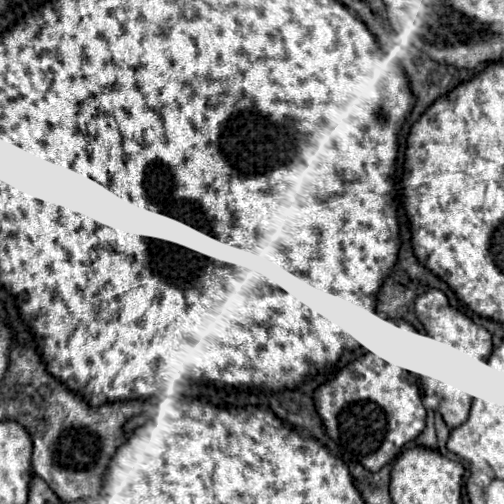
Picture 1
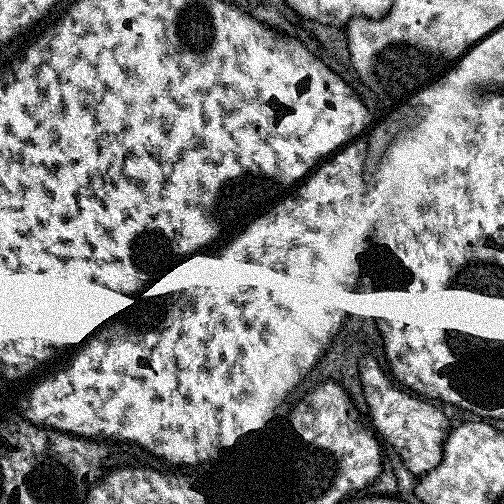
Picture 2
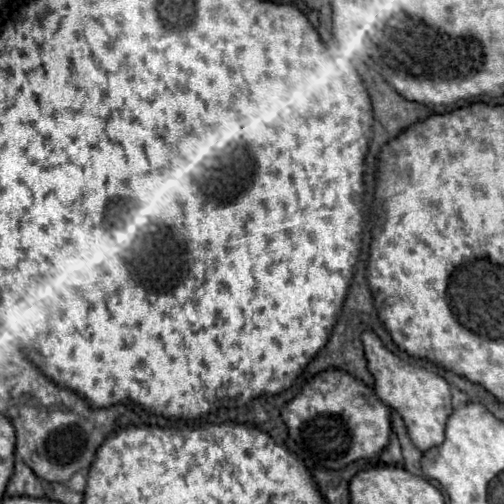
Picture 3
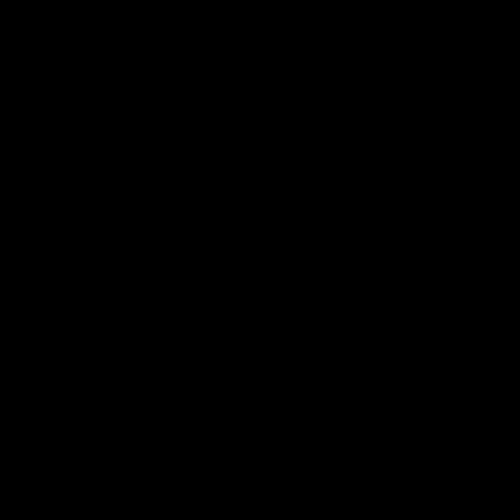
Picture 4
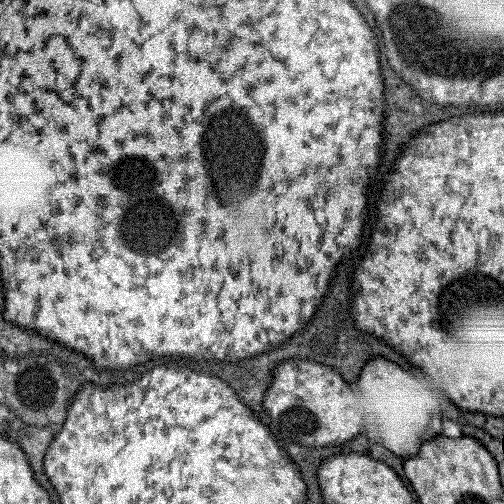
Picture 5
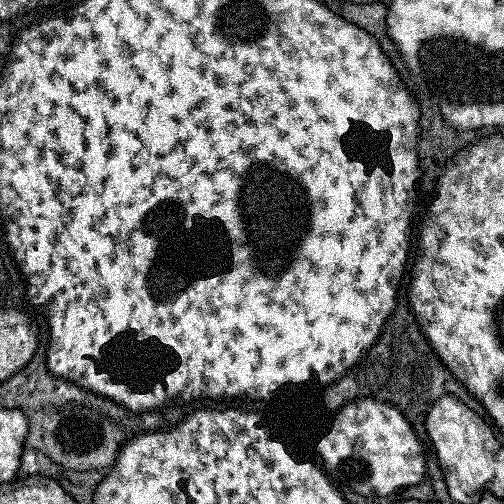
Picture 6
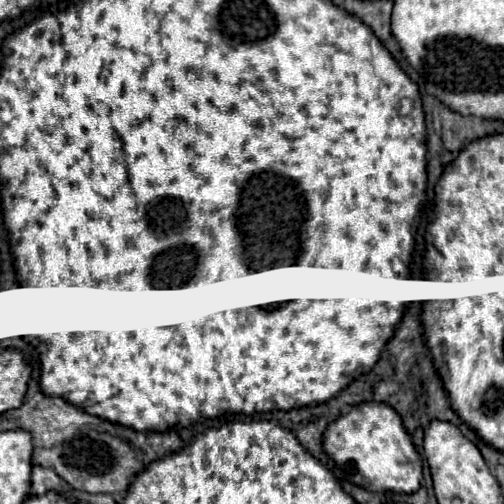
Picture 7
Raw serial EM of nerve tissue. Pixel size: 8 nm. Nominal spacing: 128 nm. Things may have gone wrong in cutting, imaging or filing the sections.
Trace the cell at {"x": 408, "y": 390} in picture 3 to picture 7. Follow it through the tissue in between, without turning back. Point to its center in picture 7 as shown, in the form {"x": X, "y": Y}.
{"x": 465, "y": 488}

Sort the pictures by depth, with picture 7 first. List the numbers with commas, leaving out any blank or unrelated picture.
7, 6, 5, 3, 2, 1

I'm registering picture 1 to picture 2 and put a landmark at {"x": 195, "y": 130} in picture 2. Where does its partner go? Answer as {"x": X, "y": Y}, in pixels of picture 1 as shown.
{"x": 212, "y": 69}

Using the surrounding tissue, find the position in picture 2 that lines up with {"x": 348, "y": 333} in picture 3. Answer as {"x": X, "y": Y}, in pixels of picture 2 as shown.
{"x": 348, "y": 358}

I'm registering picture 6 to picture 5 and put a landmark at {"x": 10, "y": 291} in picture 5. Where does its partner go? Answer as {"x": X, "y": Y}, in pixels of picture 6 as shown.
{"x": 56, "y": 349}

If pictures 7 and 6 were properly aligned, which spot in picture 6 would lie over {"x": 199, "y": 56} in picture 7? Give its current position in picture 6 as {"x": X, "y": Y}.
{"x": 210, "y": 64}

